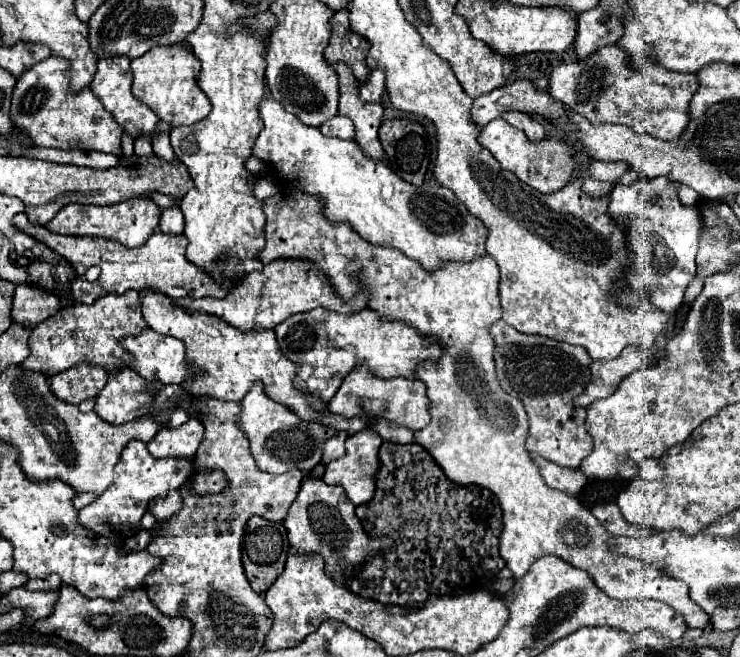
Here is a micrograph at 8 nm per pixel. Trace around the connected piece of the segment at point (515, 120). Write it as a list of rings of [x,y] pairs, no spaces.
[[[510,111],[510,113],[504,113],[502,117],[504,117],[508,123],[512,123],[514,127],[522,129],[522,131],[528,135],[530,141],[542,141],[542,139],[546,137],[542,123],[540,123],[538,119],[534,119],[534,117],[530,117],[530,115],[526,115],[526,113]]]

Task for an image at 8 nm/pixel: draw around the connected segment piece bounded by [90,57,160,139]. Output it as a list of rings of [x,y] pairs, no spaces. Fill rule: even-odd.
[[[120,57],[120,59],[100,59],[98,61],[98,69],[94,73],[90,89],[102,101],[104,109],[108,113],[112,113],[114,121],[122,127],[124,133],[128,133],[132,139],[138,139],[138,137],[152,139],[154,131],[156,131],[156,127],[160,123],[160,119],[146,105],[140,105],[140,101],[134,99],[134,95],[130,91],[130,85],[132,85],[130,59],[128,57]]]

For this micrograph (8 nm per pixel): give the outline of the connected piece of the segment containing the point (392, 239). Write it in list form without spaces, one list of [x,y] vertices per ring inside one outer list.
[[[262,99],[258,111],[260,111],[260,119],[264,121],[264,129],[252,147],[252,157],[270,165],[274,173],[282,177],[286,183],[302,189],[312,197],[318,197],[322,203],[322,213],[326,219],[330,219],[330,223],[350,223],[352,229],[358,235],[362,235],[366,241],[382,247],[396,247],[404,255],[420,261],[422,267],[426,267],[428,271],[440,267],[444,261],[472,261],[476,255],[486,253],[484,241],[488,229],[482,225],[480,219],[472,217],[468,209],[464,219],[464,205],[456,199],[454,191],[440,185],[416,187],[400,179],[384,163],[366,159],[356,141],[322,135],[318,127],[304,125],[296,115],[288,113],[274,99]]]

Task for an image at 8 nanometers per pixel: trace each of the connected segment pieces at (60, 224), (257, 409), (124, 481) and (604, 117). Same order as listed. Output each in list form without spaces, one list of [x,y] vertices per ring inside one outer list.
[[[136,197],[116,205],[66,205],[54,219],[46,225],[48,231],[60,235],[78,235],[78,237],[100,237],[100,239],[116,239],[126,247],[140,247],[154,233],[160,221],[160,209],[152,199]]]
[[[254,383],[240,405],[242,411],[238,415],[238,427],[246,433],[258,467],[268,473],[286,473],[290,469],[300,469],[302,473],[312,471],[320,463],[324,439],[336,435],[336,429],[318,421],[302,421],[284,405],[272,401],[264,393],[262,383]]]
[[[134,439],[122,451],[120,463],[116,465],[112,487],[108,487],[108,491],[104,491],[90,505],[80,509],[78,521],[82,527],[98,533],[100,537],[106,537],[124,545],[130,537],[134,537],[142,529],[140,519],[146,513],[148,505],[154,499],[164,497],[174,489],[180,489],[180,485],[188,479],[190,473],[192,473],[190,459],[156,459],[148,453],[142,441]]]
[[[608,45],[584,61],[554,67],[546,91],[592,123],[622,123],[656,139],[678,139],[690,121],[688,101],[698,89],[696,75],[674,73],[654,61],[644,63],[640,71],[628,65],[624,51],[616,45]]]

